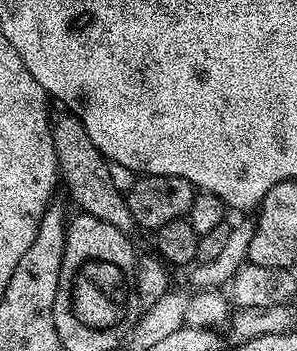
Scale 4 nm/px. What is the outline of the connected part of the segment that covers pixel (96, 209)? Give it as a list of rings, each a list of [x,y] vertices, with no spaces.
[[[58,111],[58,114],[55,112],[50,130],[61,184],[64,189],[66,185],[71,199],[79,205],[77,208],[96,219],[104,219],[104,223],[112,223],[112,227],[129,234],[135,228],[132,211],[128,211],[125,196],[119,191],[118,183],[114,180],[111,162],[107,161],[105,155],[96,147],[96,143],[88,139],[88,131],[84,131],[80,119],[69,111]]]

